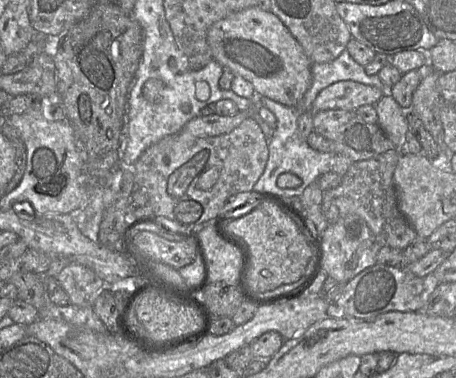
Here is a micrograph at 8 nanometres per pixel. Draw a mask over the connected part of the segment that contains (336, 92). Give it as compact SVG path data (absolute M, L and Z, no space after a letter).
M352 80L339 81L320 91L310 112L314 114L330 109L355 112L363 105L375 106L383 96L383 91L375 86Z

